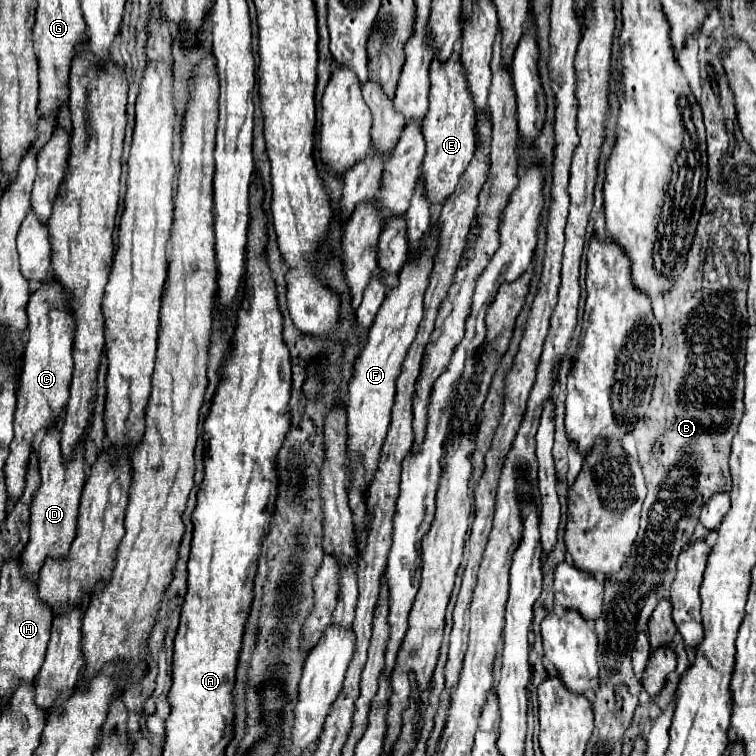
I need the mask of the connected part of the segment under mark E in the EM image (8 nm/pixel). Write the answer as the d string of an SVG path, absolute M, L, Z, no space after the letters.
M454 52L448 62L432 62L430 66L430 110L422 122L426 156L422 162L424 194L430 204L442 204L458 186L460 176L474 156L474 104L468 92L460 54Z

